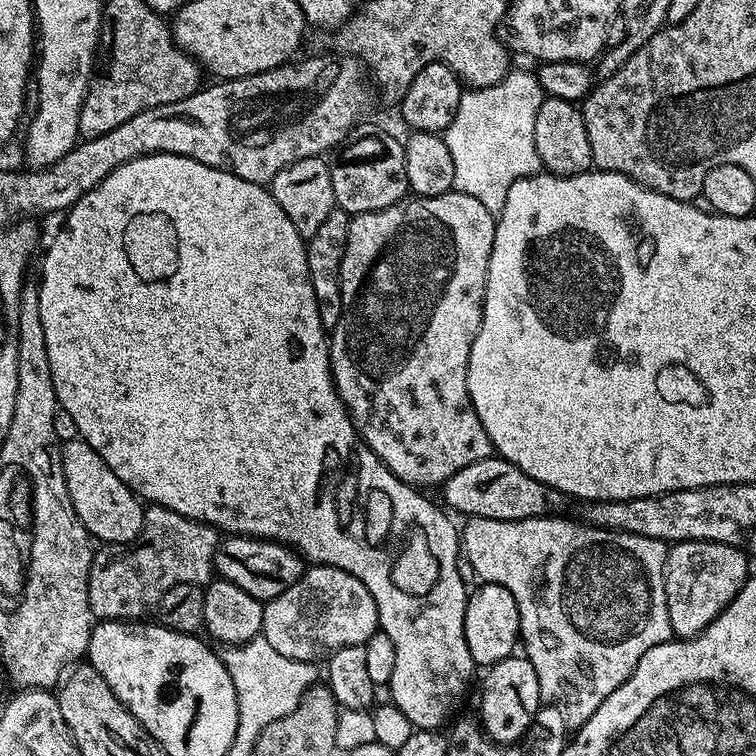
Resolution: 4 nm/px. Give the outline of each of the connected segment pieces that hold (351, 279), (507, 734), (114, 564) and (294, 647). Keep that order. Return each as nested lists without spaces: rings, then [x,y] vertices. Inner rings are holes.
[[[455,190],[446,194],[438,194],[437,196],[417,196],[399,200],[394,206],[386,206],[386,210],[374,210],[366,214],[358,214],[352,216],[350,222],[350,234],[346,234],[346,254],[342,254],[342,266],[340,267],[340,289],[342,290],[342,318],[338,318],[338,326],[331,329],[330,343],[328,346],[328,357],[332,363],[332,381],[336,383],[336,392],[340,395],[341,402],[346,406],[348,416],[352,420],[352,425],[356,428],[356,435],[359,439],[383,462],[384,465],[405,484],[415,486],[420,490],[428,490],[431,484],[443,486],[451,476],[458,474],[458,470],[464,469],[465,466],[471,466],[473,462],[482,462],[482,458],[493,455],[494,449],[490,438],[486,434],[486,430],[482,426],[482,422],[478,418],[478,414],[472,405],[472,399],[468,393],[468,363],[470,362],[470,350],[474,346],[474,338],[478,334],[478,330],[482,326],[482,314],[484,313],[484,291],[486,290],[486,278],[488,277],[488,267],[490,266],[490,250],[494,246],[494,230],[496,229],[497,217],[490,210],[486,210],[486,206],[482,206],[482,202],[478,202],[478,198],[470,198],[470,194],[462,194]]]
[[[513,654],[502,662],[491,665],[485,672],[488,673],[480,688],[480,716],[478,715],[482,731],[501,746],[523,741],[529,726],[536,719],[536,713],[542,707],[538,674],[534,674],[534,666],[527,656]]]
[[[148,504],[144,510],[144,529],[136,535],[131,544],[104,544],[95,549],[92,565],[88,571],[88,605],[93,617],[102,620],[139,621],[147,614],[155,613],[158,602],[170,586],[190,582],[207,585],[214,576],[214,554],[222,539],[221,533],[211,524],[174,514],[174,510],[157,504]]]
[[[318,564],[305,570],[290,590],[282,590],[278,598],[264,604],[262,626],[262,639],[270,642],[278,654],[317,662],[323,661],[330,650],[367,645],[368,639],[377,635],[380,619],[370,590],[366,590],[354,574],[346,574],[346,570],[338,570],[329,564]]]

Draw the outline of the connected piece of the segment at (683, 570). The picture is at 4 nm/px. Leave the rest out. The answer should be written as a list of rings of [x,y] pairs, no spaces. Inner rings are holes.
[[[681,540],[669,547],[664,563],[664,589],[670,626],[677,637],[697,636],[734,602],[750,575],[747,558],[743,548],[709,540]]]

